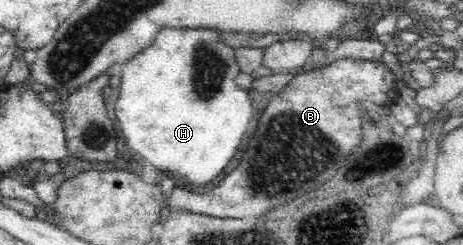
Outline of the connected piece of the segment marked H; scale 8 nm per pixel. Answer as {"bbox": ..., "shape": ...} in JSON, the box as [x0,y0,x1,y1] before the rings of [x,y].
{"bbox":[113,28,254,188],"shape":[[[166,28],[156,34],[156,39],[153,41],[151,48],[147,48],[135,60],[122,65],[121,90],[117,100],[114,102],[113,110],[116,116],[117,133],[120,135],[119,139],[124,140],[127,151],[133,152],[134,156],[141,156],[145,162],[149,162],[155,168],[157,173],[173,178],[179,185],[185,183],[193,186],[193,188],[205,188],[211,180],[215,180],[223,172],[223,168],[239,152],[239,146],[243,142],[243,136],[245,136],[245,132],[249,128],[249,120],[251,120],[254,112],[248,91],[240,89],[239,85],[235,83],[235,77],[239,74],[239,67],[235,64],[233,52],[234,50],[223,46],[223,43],[219,42],[219,34],[215,34],[215,32]]]}

